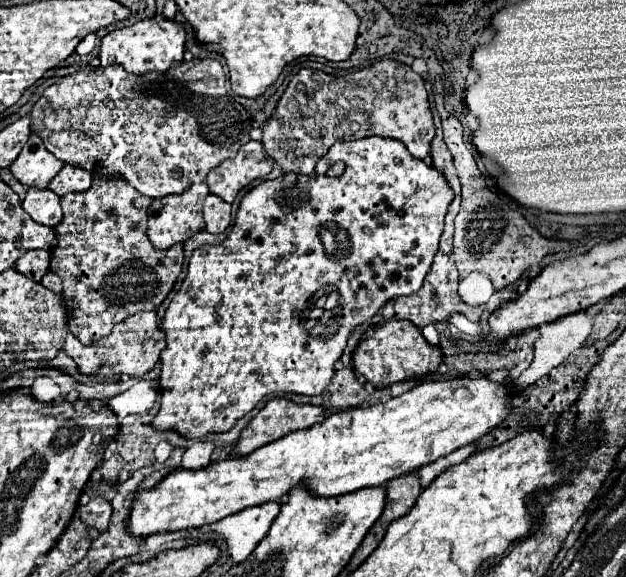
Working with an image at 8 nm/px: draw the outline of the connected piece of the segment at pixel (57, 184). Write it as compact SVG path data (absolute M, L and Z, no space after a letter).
M65 165L55 179L49 183L49 189L53 193L57 193L59 197L67 195L67 193L77 193L77 191L87 191L91 187L91 173L73 165Z

